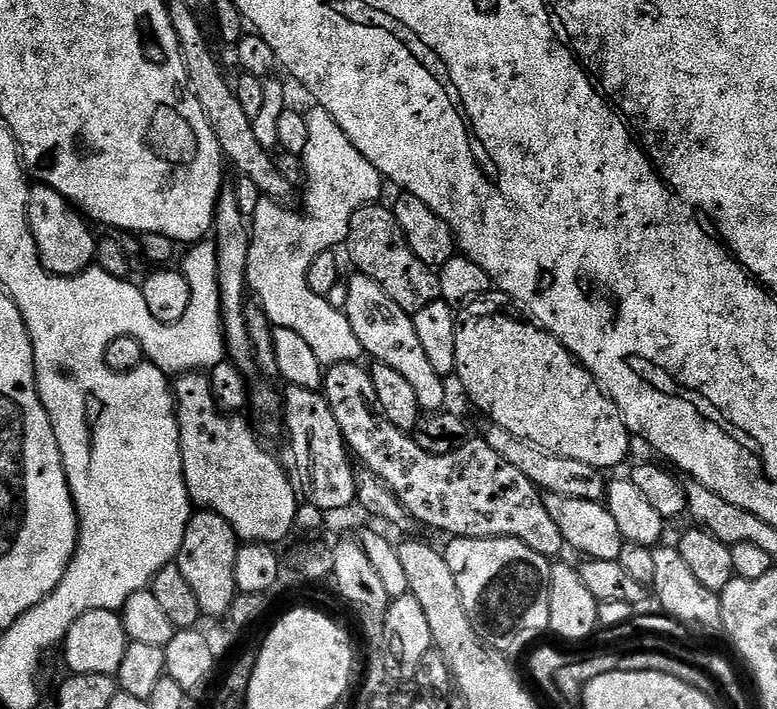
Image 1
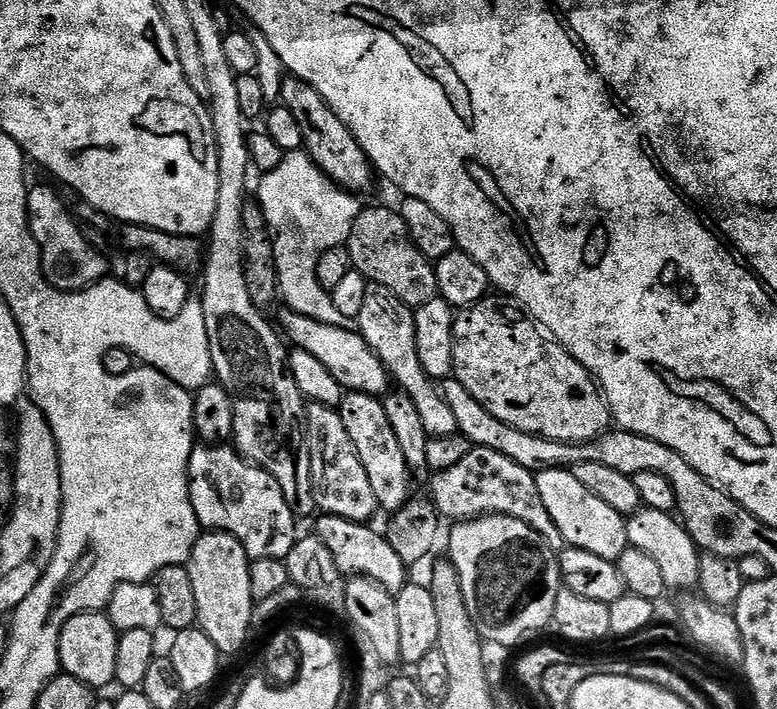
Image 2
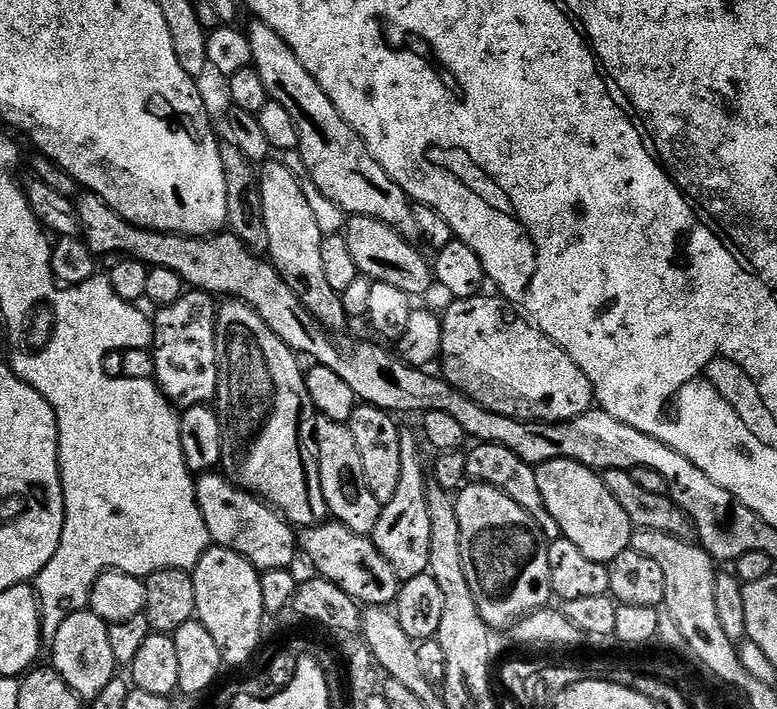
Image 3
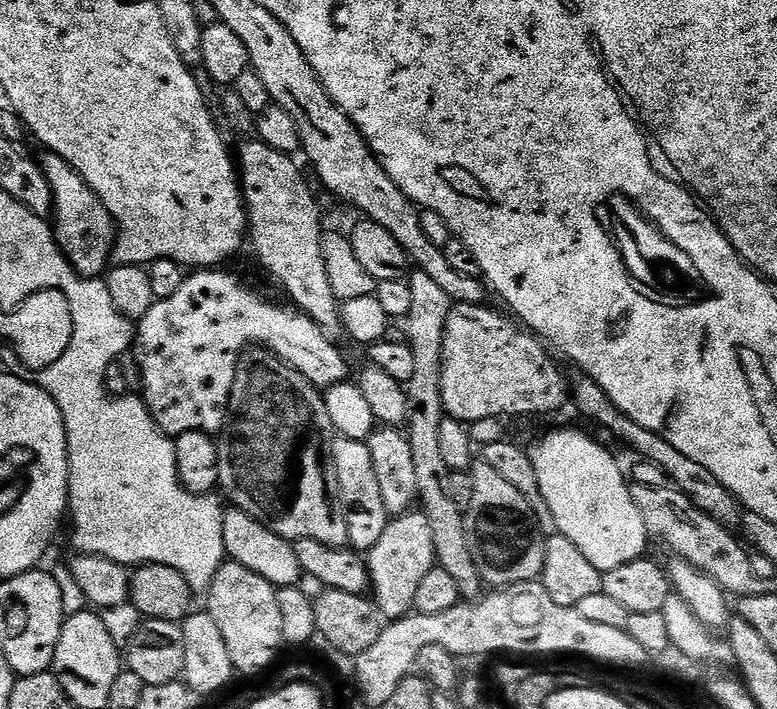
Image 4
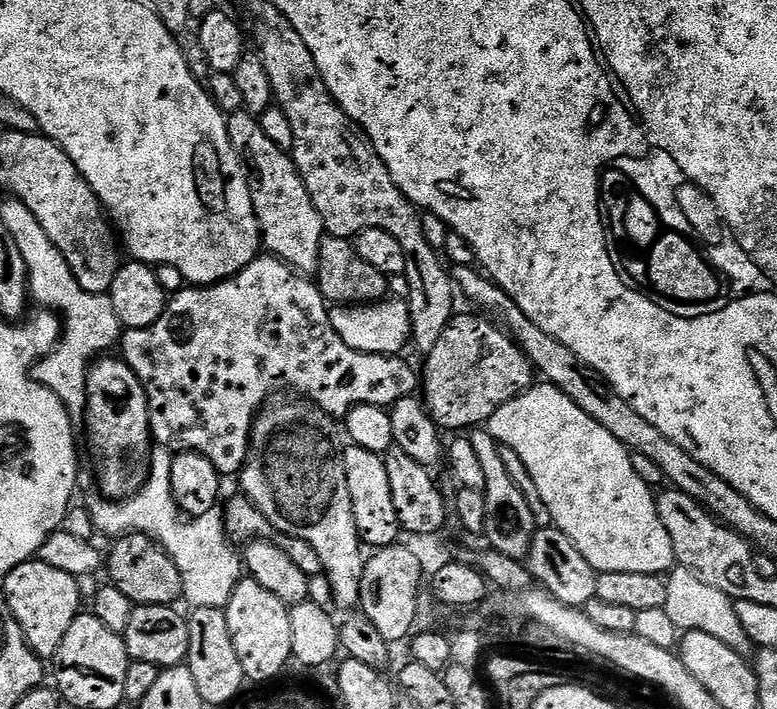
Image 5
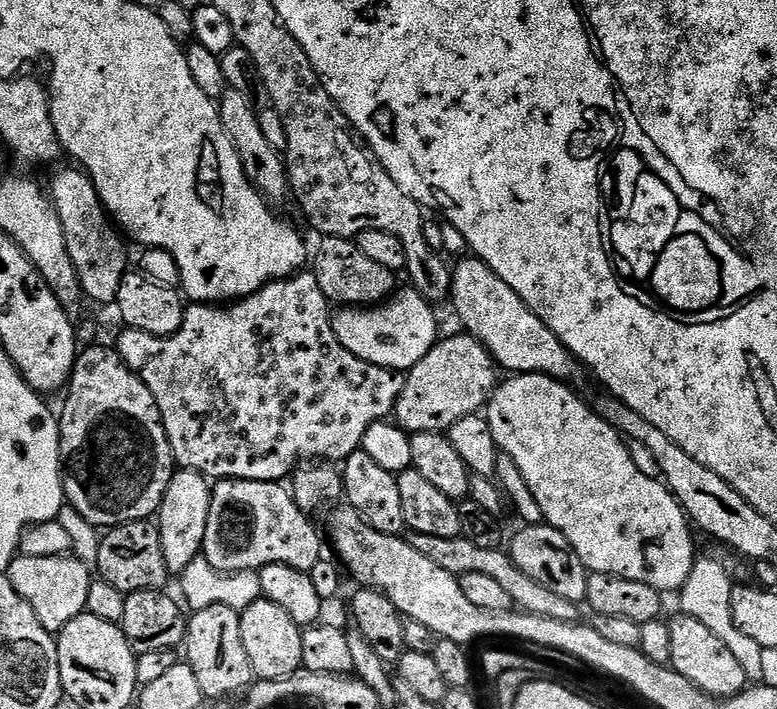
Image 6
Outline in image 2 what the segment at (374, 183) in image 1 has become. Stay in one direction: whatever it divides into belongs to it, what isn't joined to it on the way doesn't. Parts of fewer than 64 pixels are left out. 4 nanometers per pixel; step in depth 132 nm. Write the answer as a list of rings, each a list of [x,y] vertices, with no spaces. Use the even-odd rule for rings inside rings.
[[[285,152],[282,162],[278,167],[259,177],[260,185],[255,185],[254,200],[259,204],[262,214],[274,233],[273,254],[276,259],[277,282],[279,284],[279,299],[291,311],[302,314],[306,318],[314,318],[320,324],[326,326],[338,326],[339,328],[352,328],[354,321],[346,318],[334,306],[331,292],[318,282],[316,267],[318,258],[326,254],[326,250],[345,247],[350,238],[350,230],[354,230],[354,222],[362,210],[361,197],[347,188],[339,188],[323,170],[308,157],[307,152]]]

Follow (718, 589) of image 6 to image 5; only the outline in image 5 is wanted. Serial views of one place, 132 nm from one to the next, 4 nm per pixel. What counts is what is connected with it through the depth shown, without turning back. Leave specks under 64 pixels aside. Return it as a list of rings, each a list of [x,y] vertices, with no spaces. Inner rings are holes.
[[[679,566],[673,567],[672,571],[667,573],[666,579],[668,585],[664,609],[667,616],[674,621],[676,629],[681,633],[702,630],[702,634],[711,634],[714,638],[719,638],[721,642],[726,642],[726,646],[730,646],[730,650],[743,657],[747,657],[753,651],[752,640],[738,622],[735,603],[726,594],[714,590],[714,586],[706,586],[706,582],[702,582],[693,572]]]

